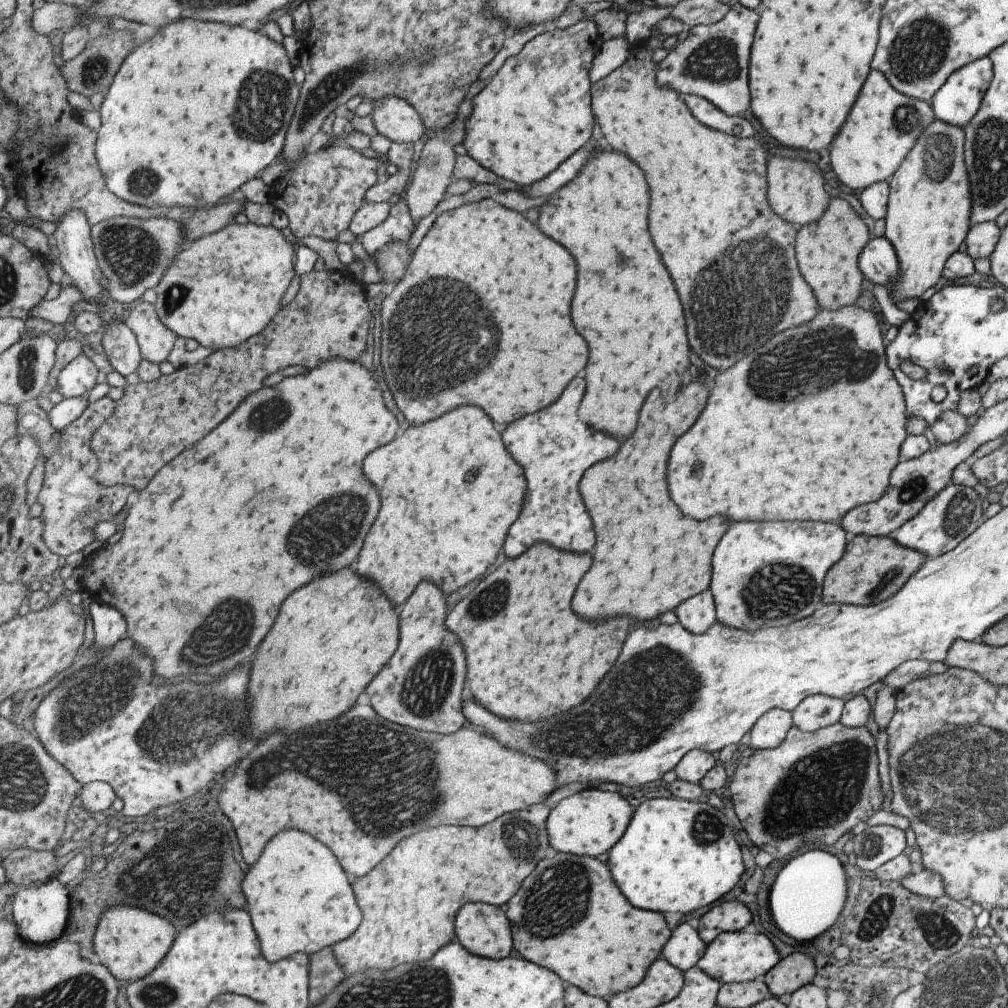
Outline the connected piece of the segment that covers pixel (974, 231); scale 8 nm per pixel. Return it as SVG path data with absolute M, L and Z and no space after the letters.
M983 221L971 225L966 232L962 250L972 260L988 257L998 241L1000 230L995 221Z

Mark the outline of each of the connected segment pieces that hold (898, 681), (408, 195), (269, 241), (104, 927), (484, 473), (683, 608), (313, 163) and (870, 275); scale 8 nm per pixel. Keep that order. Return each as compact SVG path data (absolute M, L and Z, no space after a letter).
M909 660L891 670L881 682L887 684L889 688L895 690L904 687L911 681L922 679L931 675L936 675L947 670L948 666L943 666L941 662L923 662L923 660Z
M487 80L474 82L474 85L468 92L467 98L465 98L464 103L459 108L459 118L455 120L455 124L449 131L445 131L444 134L442 132L431 134L431 137L419 153L416 169L404 193L404 197L410 204L412 215L417 222L421 218L429 216L435 210L435 206L447 196L445 190L449 188L449 184L454 180L453 170L455 170L455 160L457 160L455 146L457 144L464 144L466 120L472 113L472 100L486 84Z
M248 221L244 224L237 222L229 223L219 232L210 234L209 236L197 239L192 243L187 244L183 250L177 254L175 261L169 265L168 271L165 271L164 277L159 285L156 286L157 299L155 302L156 311L159 318L170 328L177 336L195 339L199 345L215 348L215 350L224 349L227 347L235 347L247 342L249 337L256 336L257 333L264 331L272 324L281 308L281 300L285 296L285 292L289 290L291 282L295 280L296 273L296 249L287 242L283 232L272 225L258 225Z
M113 906L102 914L98 922L94 932L94 950L101 963L109 967L118 980L133 982L151 974L160 965L171 951L175 938L177 930L167 918L137 906Z
M461 406L425 426L411 426L389 446L369 454L365 474L381 490L383 506L357 562L357 572L379 582L395 606L407 602L423 578L433 578L447 594L481 578L501 554L501 544L505 546L509 528L519 520L527 494L523 466L511 456L495 422L479 406Z
M708 588L702 590L681 602L681 606L677 606L677 610L673 610L673 614L677 617L676 622L684 626L685 630L693 634L702 633L715 622L712 594Z
M340 143L327 148L322 146L305 154L294 169L271 184L269 203L286 214L289 220L289 228L296 238L314 235L324 240L333 241L343 230L350 228L352 217L365 204L365 194L379 180L379 167L379 160L367 158L347 144Z
M883 236L868 240L857 262L865 285L884 286L889 294L890 283L898 278L898 262L891 243Z

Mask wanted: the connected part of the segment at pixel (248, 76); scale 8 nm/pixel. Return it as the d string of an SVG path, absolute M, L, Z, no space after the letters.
M199 19L172 22L161 27L151 40L146 40L133 48L133 52L130 52L122 62L119 72L115 75L104 97L99 108L101 126L97 130L98 139L96 140L96 157L100 169L105 175L109 188L117 196L133 204L152 209L163 208L163 206L195 206L195 209L199 209L199 206L211 206L211 204L215 206L221 198L233 194L246 182L263 174L269 165L280 158L280 154L284 152L292 118L300 101L299 92L301 92L301 84L296 81L295 67L289 60L287 50L283 48L282 43L275 42L258 27L227 26L225 23Z

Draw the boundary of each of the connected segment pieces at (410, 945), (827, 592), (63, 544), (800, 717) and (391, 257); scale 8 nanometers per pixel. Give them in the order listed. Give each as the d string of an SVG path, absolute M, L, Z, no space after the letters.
M537 803L521 814L505 814L497 822L483 828L465 826L437 826L433 830L421 830L393 850L381 866L369 874L369 878L357 878L353 888L357 890L357 900L365 910L365 922L353 938L347 938L337 946L337 960L351 972L367 968L391 970L407 962L425 962L455 938L455 916L459 908L467 902L489 902L495 906L507 904L519 890L523 880L544 860L552 846L548 833L548 818L553 807Z
M891 535L850 536L841 558L825 573L822 582L823 602L843 602L859 606L883 602L891 594L895 594L926 560L923 553L898 545Z
M103 397L88 406L83 416L62 434L61 448L46 462L44 487L38 502L43 505L41 518L45 521L44 539L48 547L62 559L75 554L98 538L95 527L114 521L115 516L127 506L127 498L136 490L127 485L101 486L96 472L100 460L92 449L93 435L116 412L116 401Z
M829 696L805 697L790 713L792 726L803 732L813 732L838 722L845 699Z
M392 243L379 251L375 260L382 279L397 284L407 272L412 254L407 250L406 244L399 243Z

